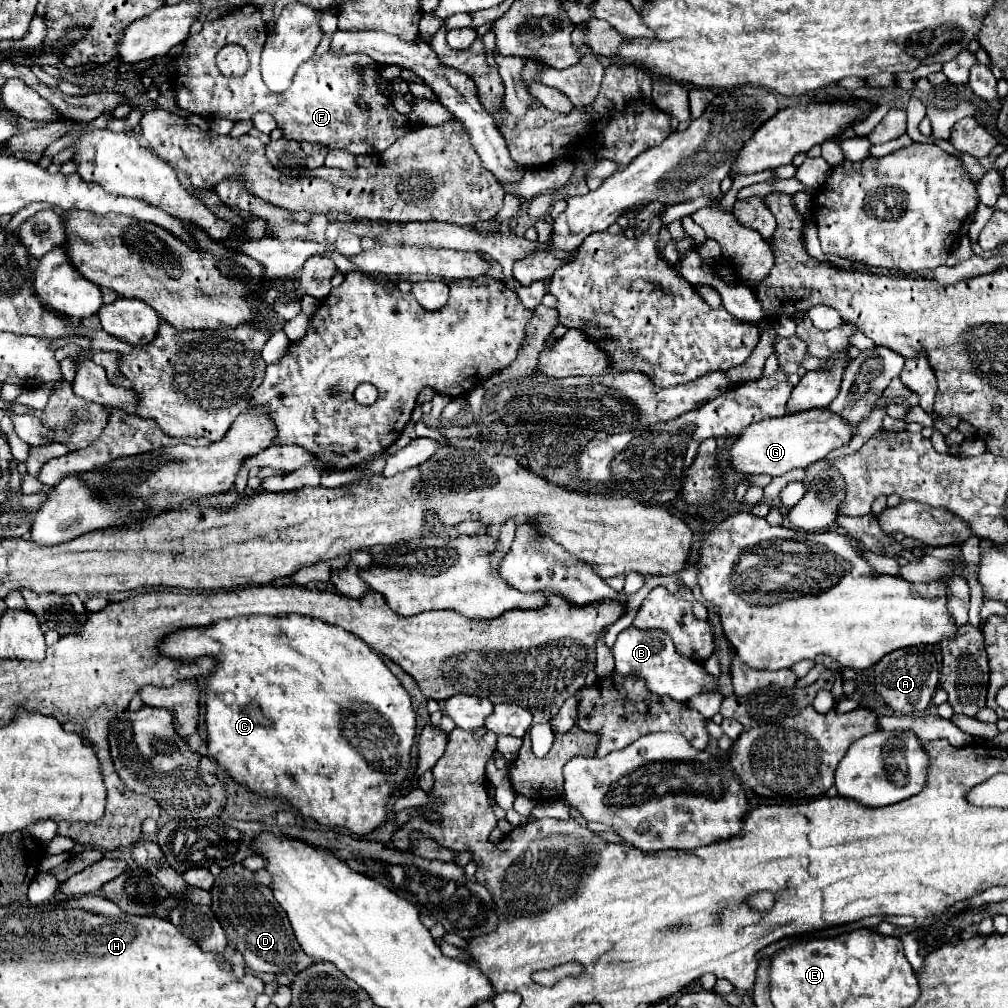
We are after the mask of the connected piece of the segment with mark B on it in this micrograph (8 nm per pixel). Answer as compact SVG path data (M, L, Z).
M627 627L619 633L615 645L613 645L613 657L615 657L615 671L623 677L639 677L645 679L647 689L655 695L667 695L675 701L687 701L693 695L699 695L701 691L713 691L717 687L717 681L695 661L687 659L685 655L679 655L675 651L673 639L663 631L643 631L637 627Z

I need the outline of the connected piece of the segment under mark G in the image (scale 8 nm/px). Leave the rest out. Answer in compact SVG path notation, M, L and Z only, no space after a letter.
M827 407L801 411L779 419L765 419L761 423L749 425L739 435L729 451L729 459L733 469L745 475L785 475L791 469L807 467L815 461L821 461L833 449L845 447L853 439L855 429L857 425L849 425L847 419L839 419L839 415L835 415Z

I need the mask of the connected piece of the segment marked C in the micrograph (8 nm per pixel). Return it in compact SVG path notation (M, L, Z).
M283 615L283 617L235 617L235 619L219 619L209 627L187 627L165 635L157 643L157 651L165 657L177 661L195 661L199 657L215 659L215 669L207 677L207 695L219 703L205 703L205 729L207 729L207 749L209 755L225 769L237 783L249 787L251 791L265 797L281 797L295 805L305 817L315 819L325 827L347 827L355 835L367 835L375 827L379 827L389 815L385 813L389 789L401 789L403 783L411 781L411 747L415 743L415 711L411 707L409 693L401 687L399 679L387 669L383 659L367 645L363 639L343 631L339 627L331 627L321 619L311 619L303 615Z

